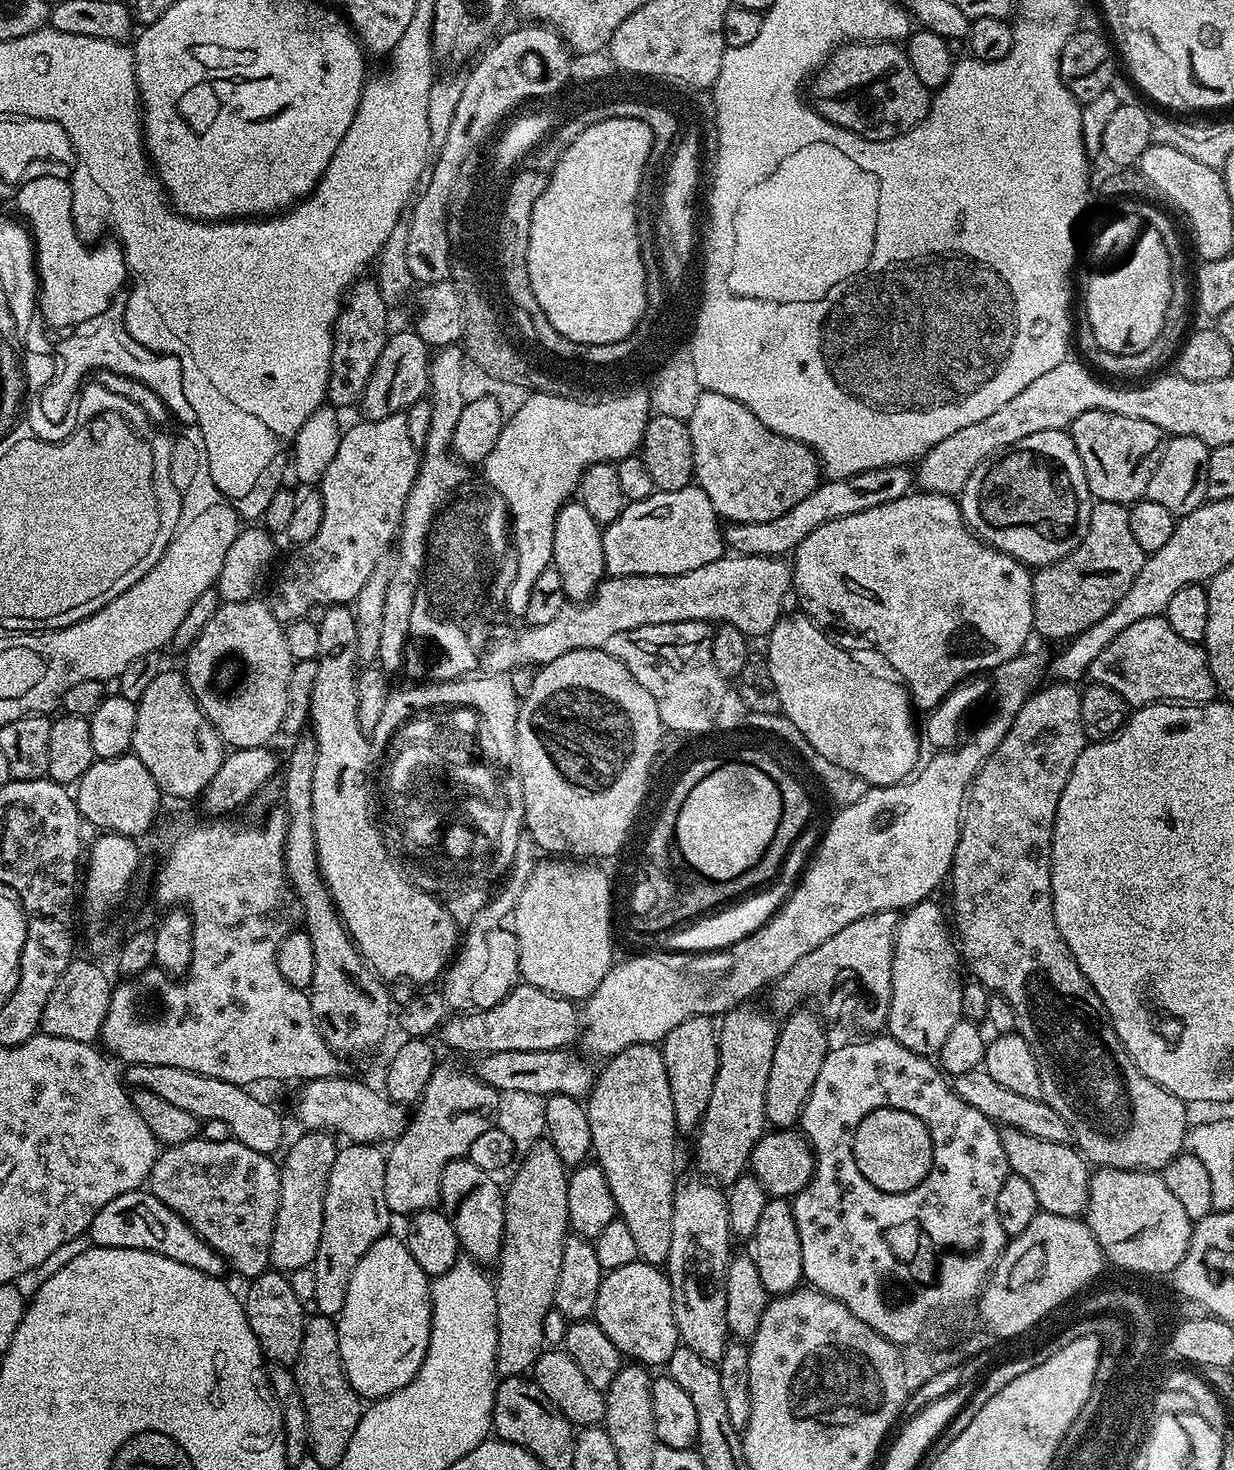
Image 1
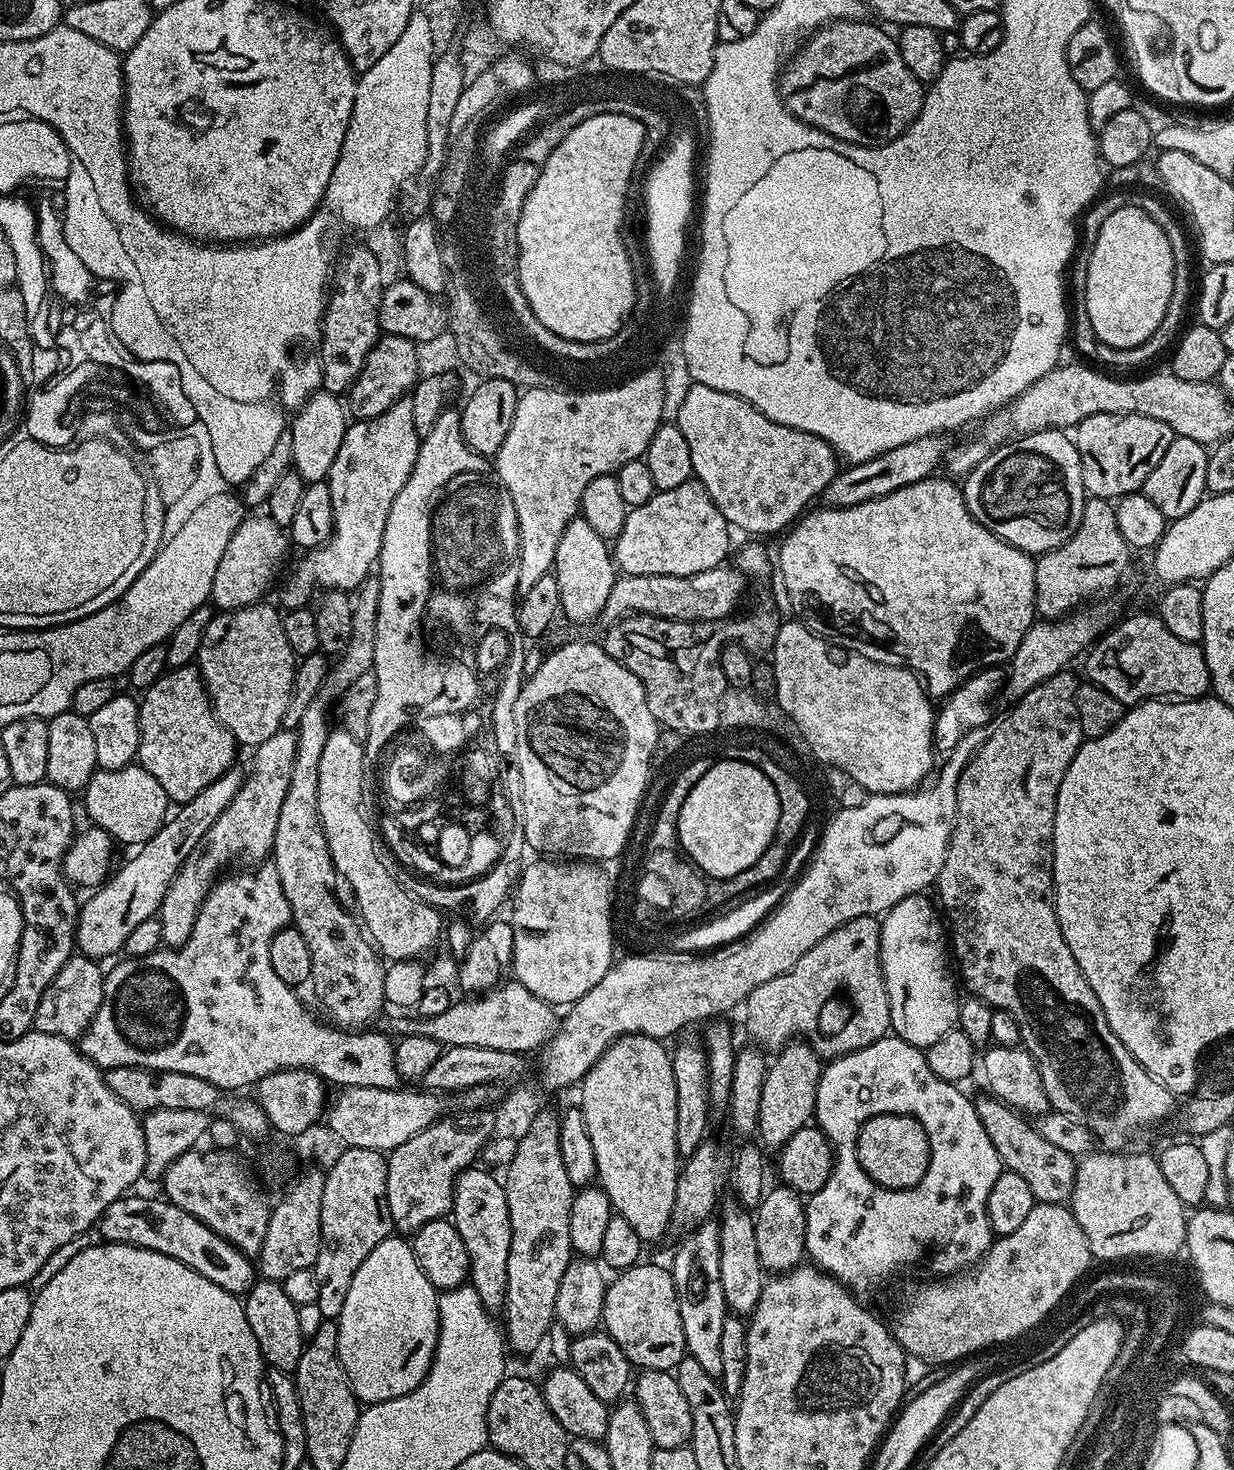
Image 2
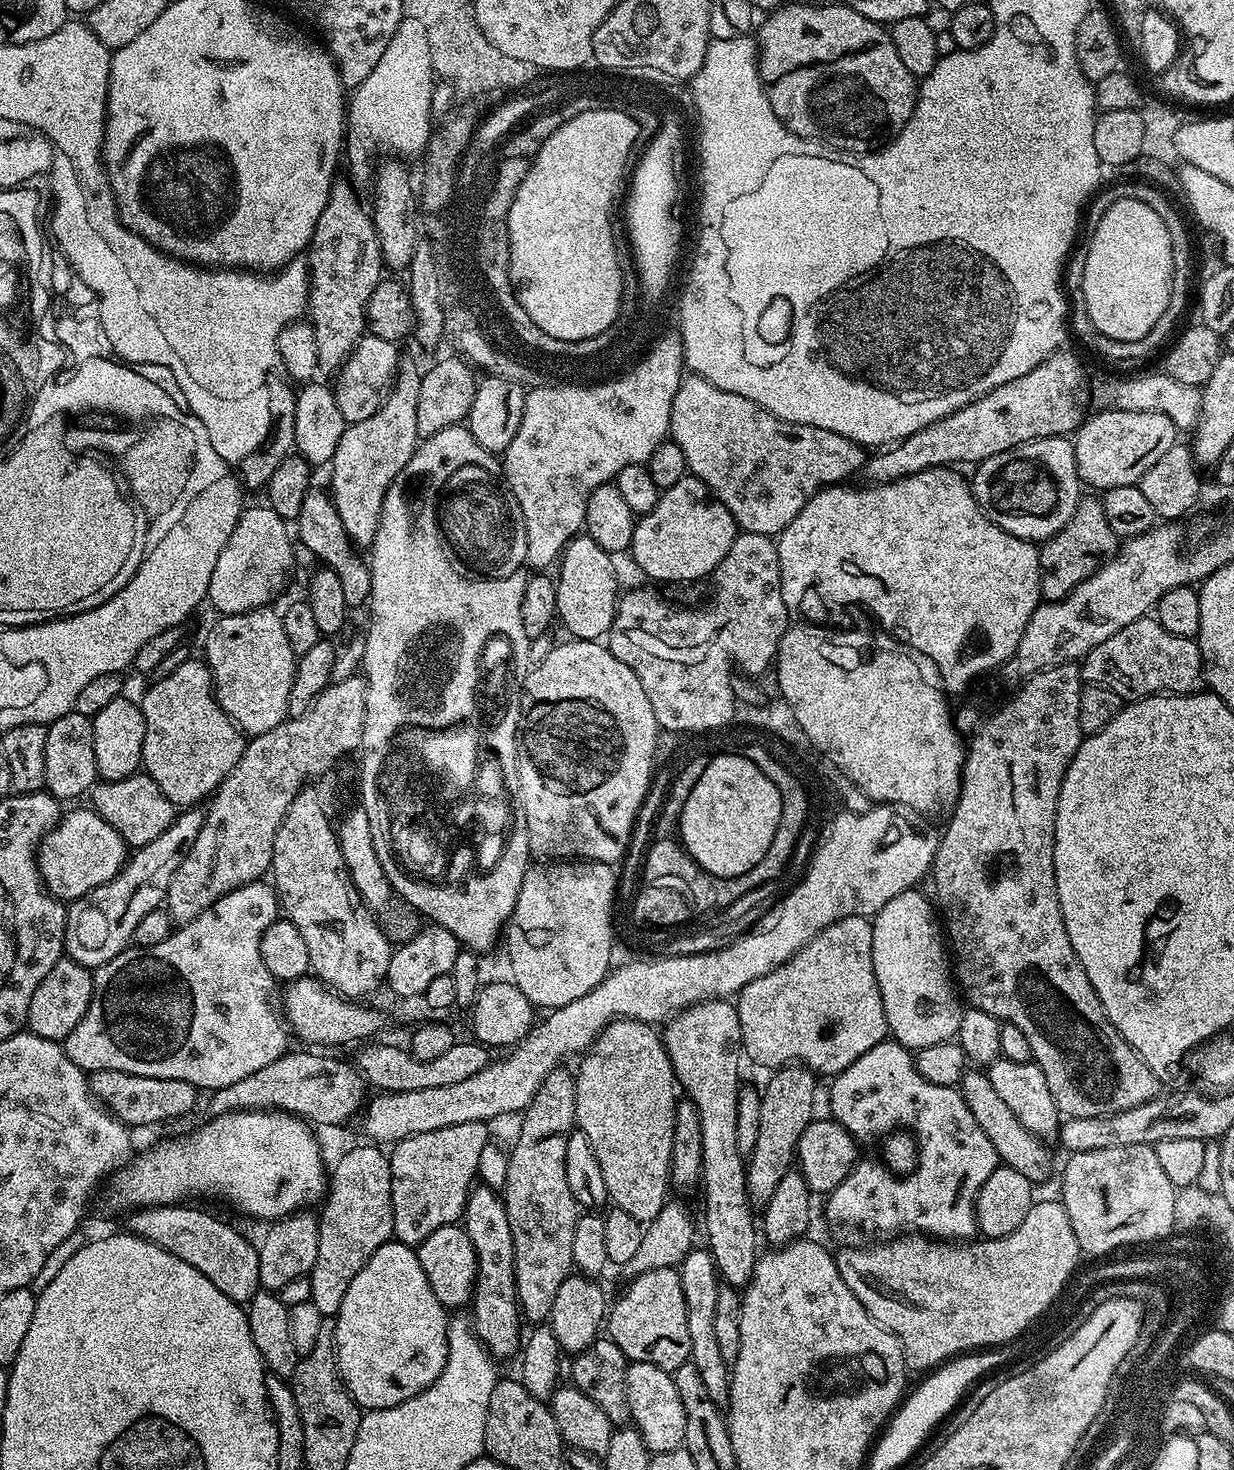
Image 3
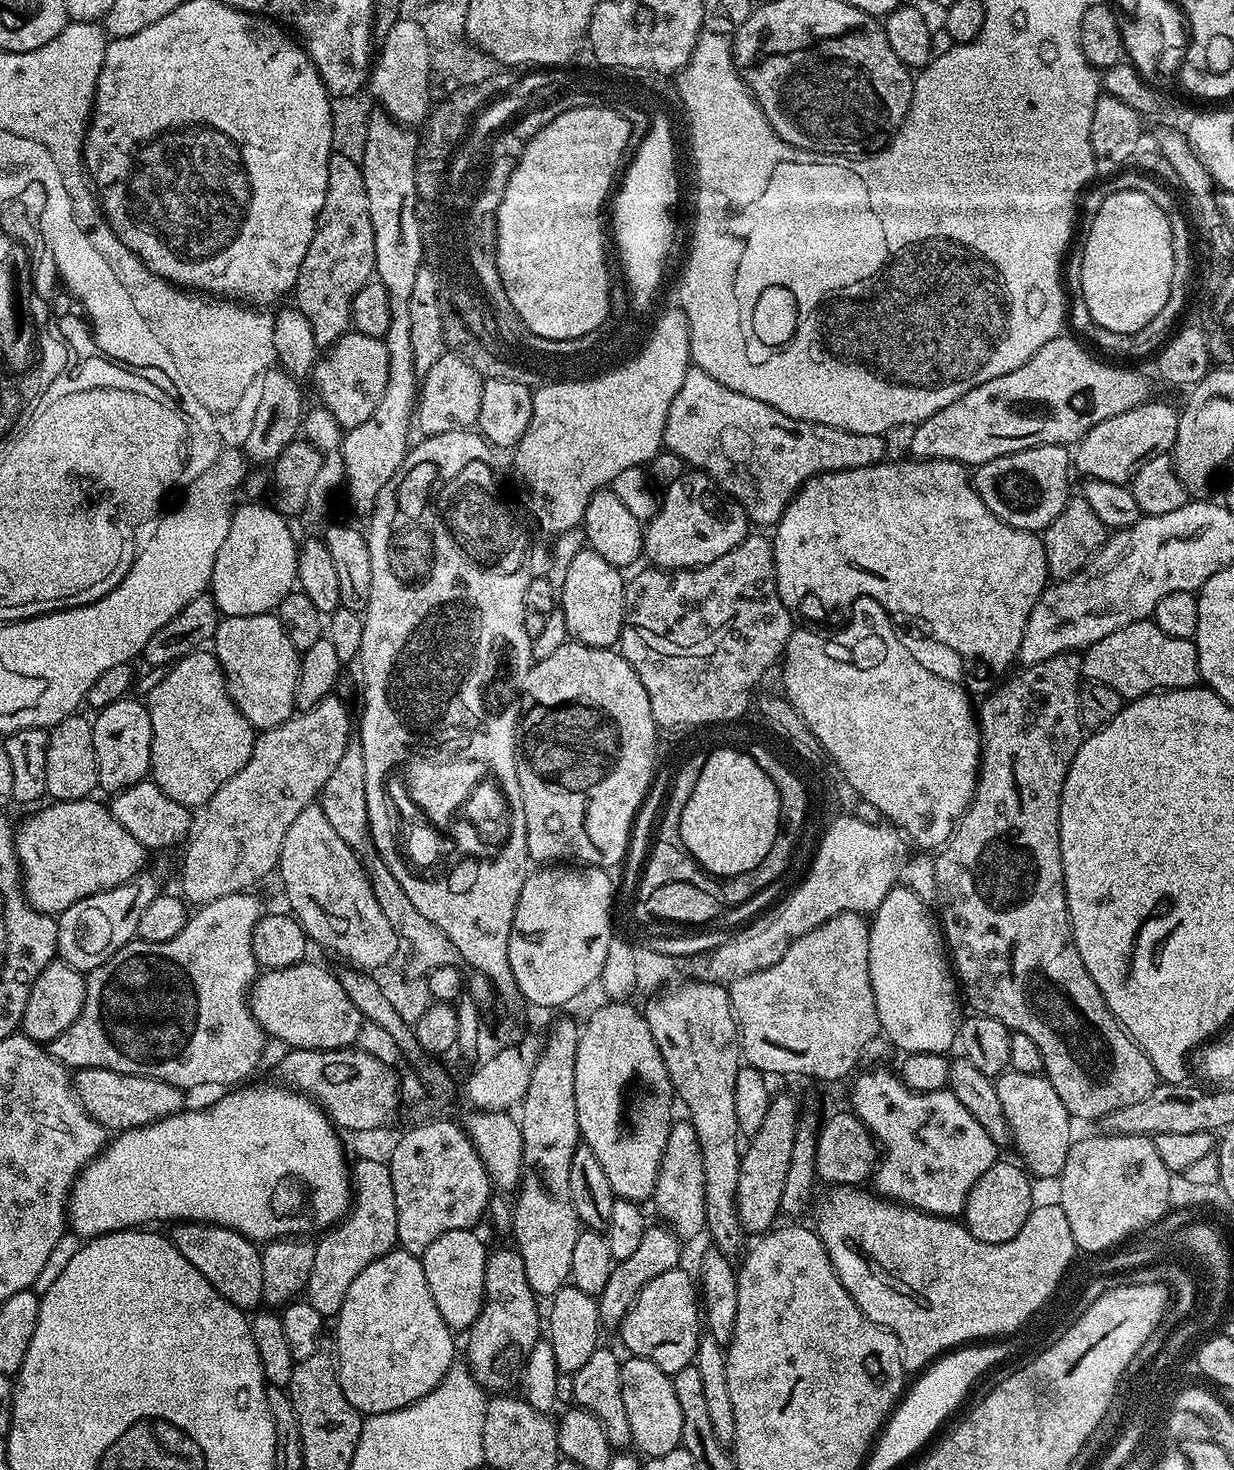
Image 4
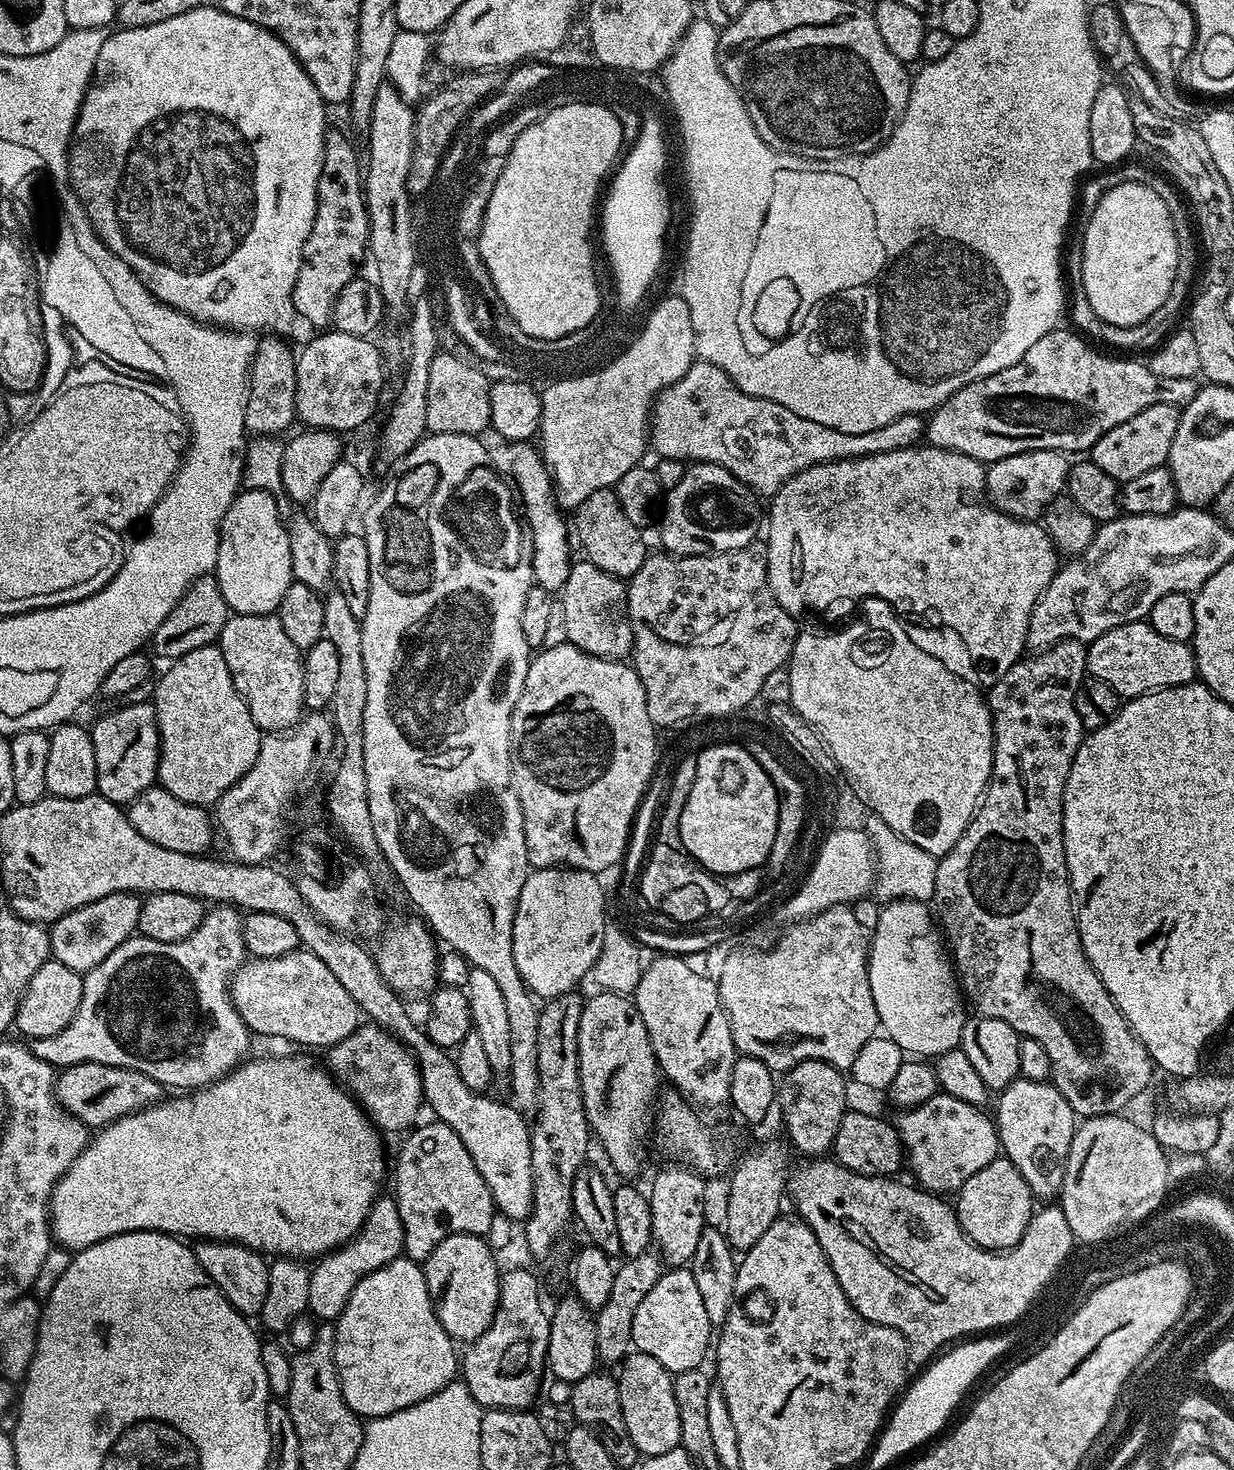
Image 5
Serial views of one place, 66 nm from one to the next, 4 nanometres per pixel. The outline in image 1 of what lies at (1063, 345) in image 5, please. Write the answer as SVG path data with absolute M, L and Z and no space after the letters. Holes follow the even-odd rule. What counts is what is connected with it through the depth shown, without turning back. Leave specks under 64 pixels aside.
M886 466L878 470L866 470L862 474L854 474L850 478L825 479L817 488L810 490L810 494L806 494L806 498L802 498L802 502L790 506L790 510L786 510L786 514L778 514L778 518L770 518L770 522L729 523L723 529L724 543L733 553L741 556L784 558L795 553L802 538L806 538L806 534L810 534L810 530L816 530L818 526L822 526L834 518L862 514L862 510L870 510L873 506L894 502L894 498L908 495L913 484L914 472L908 466Z

